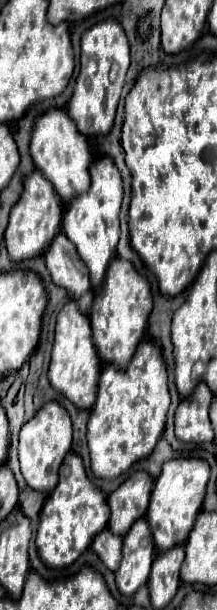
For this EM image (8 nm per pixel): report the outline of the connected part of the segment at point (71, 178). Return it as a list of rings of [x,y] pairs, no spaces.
[[[47,109],[35,119],[31,131],[31,157],[35,167],[45,173],[45,179],[53,183],[63,201],[69,201],[71,197],[89,189],[89,145],[87,139],[81,137],[73,121],[69,121],[69,115],[63,109]]]

